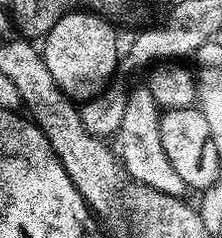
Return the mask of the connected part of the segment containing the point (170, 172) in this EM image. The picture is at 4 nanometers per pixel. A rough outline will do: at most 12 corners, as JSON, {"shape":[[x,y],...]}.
{"shape":[[132,87],[114,139],[133,184],[183,196],[162,149],[162,109]]}

